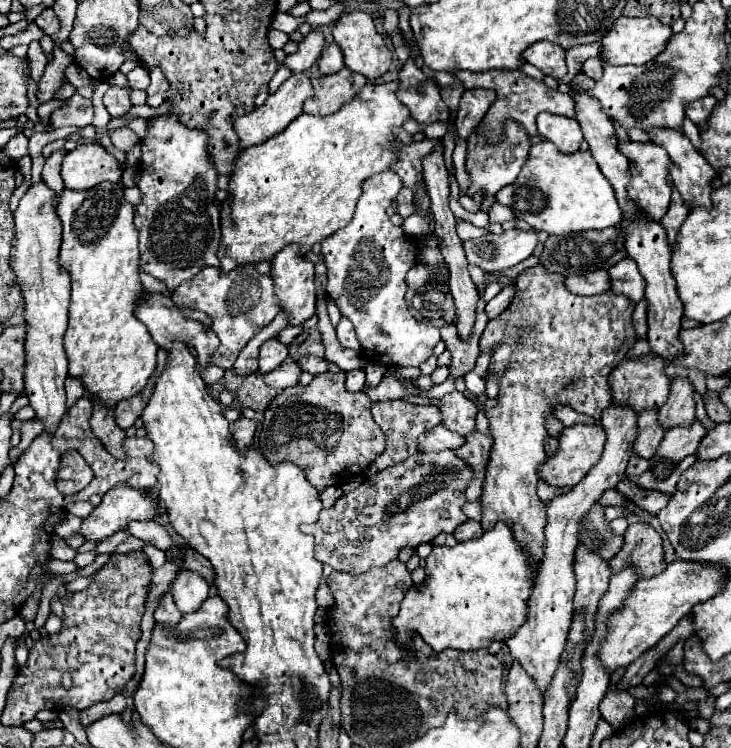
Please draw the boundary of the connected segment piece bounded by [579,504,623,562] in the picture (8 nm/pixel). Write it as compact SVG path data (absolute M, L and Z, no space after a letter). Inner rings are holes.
M601 504L591 506L591 510L583 516L579 526L579 544L587 546L607 562L621 550L623 536L611 530Z

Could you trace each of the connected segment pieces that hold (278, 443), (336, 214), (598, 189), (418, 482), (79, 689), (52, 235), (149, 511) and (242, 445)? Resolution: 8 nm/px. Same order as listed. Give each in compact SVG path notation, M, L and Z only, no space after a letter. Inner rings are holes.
M327 372L319 378L313 378L309 386L293 386L273 398L273 402L265 410L259 450L273 466L281 462L297 464L305 472L307 480L317 488L317 492L323 492L327 486L343 486L355 474L363 472L369 464L373 464L375 458L385 450L385 438L371 418L371 400L365 396L365 392L347 392L345 372Z
M397 82L387 84L365 84L363 90L347 104L343 104L335 114L311 116L301 114L287 130L269 138L259 146L245 148L233 162L233 174L229 176L229 198L221 202L221 242L219 260L221 270L229 270L243 264L257 264L271 260L287 244L297 244L299 254L305 256L313 244L331 236L333 232L345 228L355 212L357 198L361 196L361 182L369 176L389 170L395 162L393 148L397 140L391 130L409 120L407 106L403 106L397 96Z
M543 140L541 144L535 144L531 148L531 154L519 178L501 190L497 194L497 200L509 206L517 218L547 234L603 230L609 226L617 226L623 218L623 212L615 198L615 190L601 174L593 156L581 150L563 154L549 140Z
M453 450L435 454L417 452L403 462L377 472L359 488L343 494L335 506L321 510L319 520L311 526L311 534L315 536L315 558L323 564L329 564L337 572L361 574L373 566L385 566L387 562L395 560L403 548L415 548L423 542L431 542L441 532L453 534L455 528L467 520L461 508L465 504L465 488L471 478L473 470L469 470L469 466L465 466Z
M139 550L127 554L111 554L109 562L95 574L95 580L81 592L67 594L63 598L63 628L59 634L43 636L35 640L29 660L23 668L19 668L1 714L3 726L21 726L27 720L33 720L39 710L57 710L61 712L65 706L73 706L77 710L85 710L97 702L111 700L117 692L125 688L125 684L135 676L135 644L141 638L141 618L147 596L147 586L151 580L151 566L143 558ZM69 672L73 676L71 690L61 686L61 676Z
M43 180L33 184L29 192L21 198L19 208L13 212L15 218L15 236L11 242L11 270L15 274L15 282L21 290L25 300L25 324L27 324L27 338L25 338L25 352L27 352L27 370L25 370L25 394L29 404L33 406L39 420L43 420L45 430L53 432L55 426L61 422L65 408L65 378L67 378L67 354L63 350L63 334L67 330L67 308L69 308L69 274L61 272L59 266L59 246L61 246L61 218L57 214L55 204L57 192L53 192Z
M117 486L109 490L101 504L81 522L79 534L85 540L101 542L111 534L123 530L131 520L153 520L157 508L153 500L143 490L127 490L127 486Z
M241 418L237 422L231 422L229 432L231 432L233 444L243 452L251 446L251 440L253 440L253 434L255 434L255 420Z

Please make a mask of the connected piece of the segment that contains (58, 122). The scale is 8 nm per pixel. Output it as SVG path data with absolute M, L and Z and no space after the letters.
M73 94L71 104L67 108L59 108L51 114L51 124L53 128L61 126L87 126L93 120L93 104L91 100Z

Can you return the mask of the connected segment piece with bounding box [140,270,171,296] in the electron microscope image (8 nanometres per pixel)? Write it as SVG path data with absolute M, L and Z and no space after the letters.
M140 270L140 279L147 291L163 292L164 294L171 296L171 293L169 292L169 290L167 290L167 287L165 286L165 284L163 284L163 282L146 274L142 270Z

